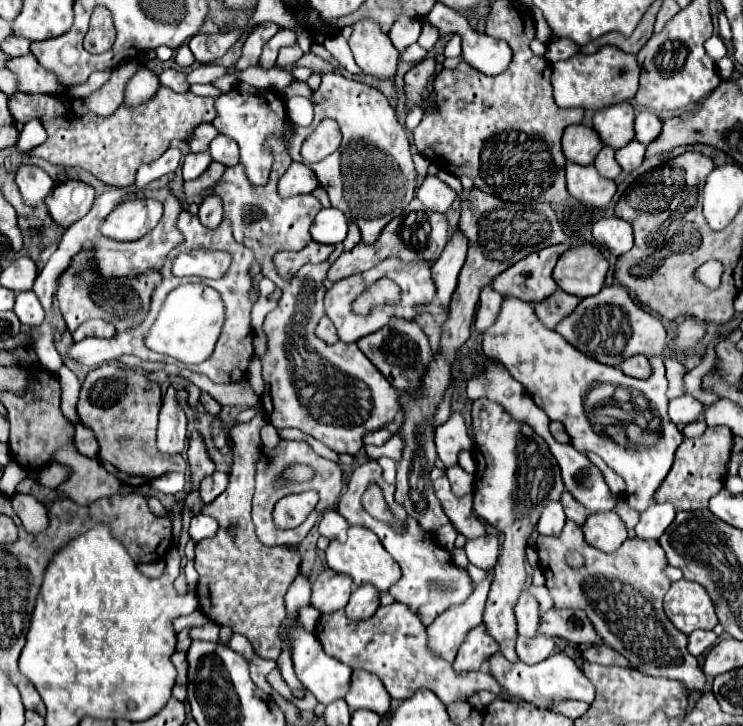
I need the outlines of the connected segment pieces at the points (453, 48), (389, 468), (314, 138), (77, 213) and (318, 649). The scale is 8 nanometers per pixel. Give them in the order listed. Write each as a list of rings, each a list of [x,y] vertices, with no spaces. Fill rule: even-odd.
[[[454,34],[450,41],[447,43],[444,49],[444,56],[448,57],[457,57],[462,53],[461,47],[461,36],[459,34]]]
[[[379,458],[377,460],[379,462],[379,466],[381,466],[381,470],[383,470],[383,480],[387,482],[387,484],[396,484],[396,462],[393,462],[391,458]]]
[[[325,118],[303,142],[301,156],[305,162],[319,162],[325,156],[333,154],[341,144],[341,132],[335,120]]]
[[[65,180],[55,186],[51,196],[47,196],[45,204],[53,222],[61,228],[69,228],[77,220],[81,220],[93,206],[95,190],[79,180]]]
[[[287,614],[285,620],[281,622],[281,628],[279,628],[279,636],[283,636],[285,644],[289,646],[289,652],[291,652],[291,660],[293,660],[293,666],[295,666],[295,674],[297,678],[301,680],[301,684],[313,692],[313,696],[321,702],[321,704],[329,704],[333,700],[339,700],[339,698],[345,698],[347,690],[349,690],[349,678],[351,678],[351,668],[347,664],[343,664],[341,660],[337,658],[331,658],[325,654],[323,646],[319,644],[319,640],[307,632],[303,628],[303,624],[299,622],[299,618]]]

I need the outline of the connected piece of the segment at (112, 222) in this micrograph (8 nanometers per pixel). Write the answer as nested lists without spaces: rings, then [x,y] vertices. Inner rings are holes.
[[[143,198],[123,202],[105,218],[101,224],[101,234],[119,242],[139,240],[157,226],[161,214],[163,206],[157,200]]]

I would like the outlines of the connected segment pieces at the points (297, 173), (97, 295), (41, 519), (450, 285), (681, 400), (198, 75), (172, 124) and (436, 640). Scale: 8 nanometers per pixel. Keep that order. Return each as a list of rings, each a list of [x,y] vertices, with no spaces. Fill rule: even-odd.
[[[293,162],[289,170],[279,178],[279,196],[297,196],[297,194],[309,194],[319,186],[317,176],[301,162]]]
[[[85,246],[79,254],[75,254],[71,264],[61,272],[57,280],[55,296],[59,300],[61,314],[71,332],[89,318],[103,318],[103,320],[113,322],[115,328],[129,328],[129,326],[137,326],[145,318],[149,310],[149,302],[151,302],[151,292],[157,282],[159,282],[159,274],[153,270],[143,272],[135,278],[111,278],[109,280],[99,274],[91,246]]]
[[[15,494],[11,498],[13,510],[23,522],[23,528],[31,534],[39,534],[43,528],[47,528],[47,508],[29,494]]]
[[[457,232],[451,238],[451,244],[447,244],[447,248],[443,250],[443,256],[439,256],[439,260],[431,268],[431,278],[437,288],[437,298],[445,308],[449,306],[451,294],[457,288],[457,276],[459,270],[463,268],[465,254],[467,254],[467,240],[461,232]]]
[[[679,396],[679,398],[669,400],[669,418],[677,426],[685,426],[697,420],[701,412],[703,412],[703,404],[697,402],[693,396]]]
[[[205,64],[205,66],[199,66],[195,70],[189,72],[189,82],[195,84],[195,82],[201,82],[201,84],[211,84],[215,80],[219,80],[223,74],[227,74],[229,70],[225,66],[219,66],[219,64]]]
[[[159,84],[155,96],[137,106],[119,106],[111,116],[95,116],[81,100],[77,112],[63,114],[63,100],[51,94],[15,94],[9,98],[9,112],[15,120],[39,120],[47,130],[47,140],[29,152],[31,158],[43,158],[53,166],[77,166],[91,172],[101,182],[127,188],[135,184],[135,172],[141,164],[157,160],[169,150],[171,140],[187,140],[193,128],[201,122],[213,122],[217,116],[215,100],[201,98],[193,92],[177,94],[171,88]]]
[[[487,570],[487,576],[473,586],[471,596],[463,604],[449,606],[443,614],[435,618],[431,626],[427,626],[431,648],[439,652],[439,656],[443,656],[445,660],[453,662],[467,632],[481,624],[481,614],[491,580],[493,580],[493,572]]]

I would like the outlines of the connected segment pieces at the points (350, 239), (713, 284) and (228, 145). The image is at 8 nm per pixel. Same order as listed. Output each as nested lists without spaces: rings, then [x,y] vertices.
[[[349,222],[349,234],[347,234],[345,242],[343,242],[345,250],[351,250],[351,248],[353,248],[355,244],[359,244],[359,242],[361,242],[361,232],[359,232],[357,224],[351,224],[351,222]]]
[[[707,262],[699,268],[699,280],[703,284],[707,284],[707,288],[715,290],[721,282],[721,276],[723,276],[723,264],[719,262]]]
[[[219,134],[209,146],[209,154],[213,156],[215,162],[221,162],[225,166],[237,166],[239,164],[239,148],[235,140]]]

